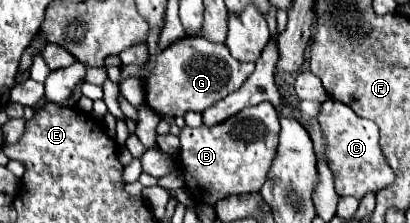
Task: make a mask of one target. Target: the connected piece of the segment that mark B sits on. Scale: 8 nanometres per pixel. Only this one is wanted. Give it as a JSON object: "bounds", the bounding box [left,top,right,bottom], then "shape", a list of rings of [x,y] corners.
{"bounds":[178,101,278,207],"shape":[[[266,101],[254,107],[246,107],[236,117],[230,117],[224,123],[212,127],[184,127],[180,131],[178,159],[186,189],[196,199],[196,203],[216,207],[216,203],[228,195],[258,193],[278,145],[278,131],[278,111],[272,107],[272,103]]]}

